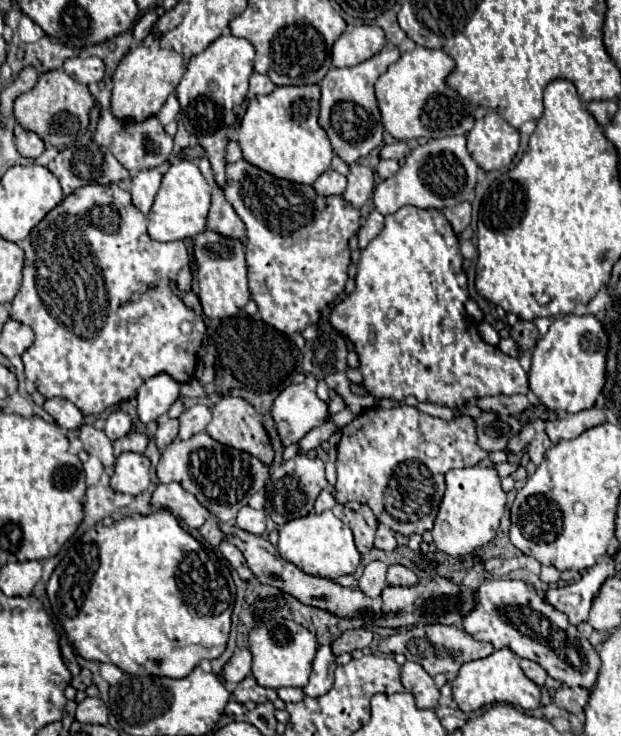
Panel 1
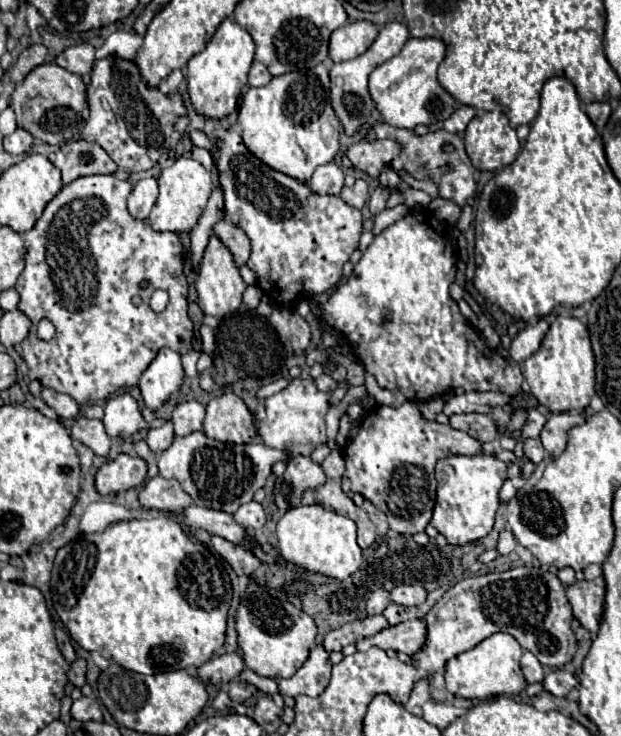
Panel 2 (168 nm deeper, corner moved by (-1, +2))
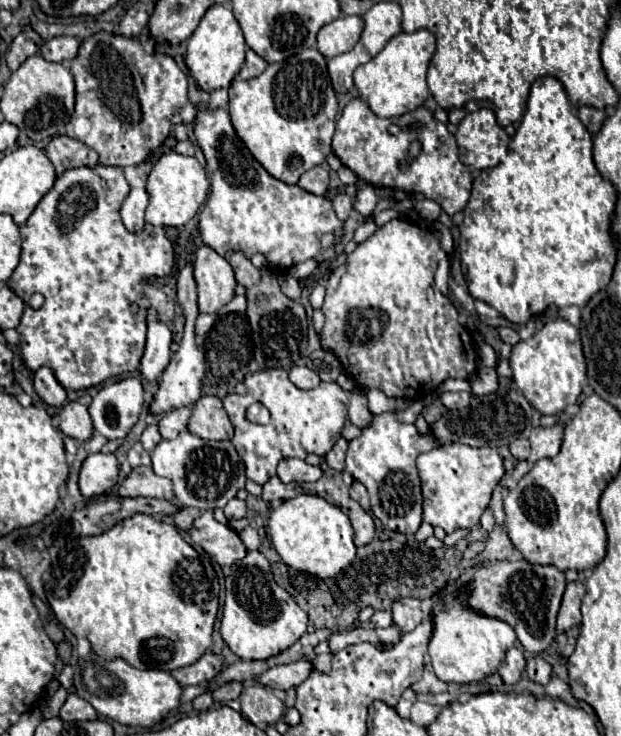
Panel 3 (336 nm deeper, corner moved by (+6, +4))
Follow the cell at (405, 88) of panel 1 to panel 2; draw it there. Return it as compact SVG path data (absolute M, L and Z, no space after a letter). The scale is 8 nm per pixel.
M410 38L402 52L382 66L378 66L370 78L370 94L376 104L376 110L382 114L384 122L394 128L406 128L412 130L420 124L424 126L436 126L448 120L458 110L458 100L448 94L442 84L438 82L436 70L440 62L446 56L446 46L438 38Z

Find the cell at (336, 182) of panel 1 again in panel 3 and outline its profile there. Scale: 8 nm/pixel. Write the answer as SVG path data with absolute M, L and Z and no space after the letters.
M315 166L299 178L297 186L301 186L303 190L307 190L311 194L325 194L327 186L329 186L329 170L323 166Z

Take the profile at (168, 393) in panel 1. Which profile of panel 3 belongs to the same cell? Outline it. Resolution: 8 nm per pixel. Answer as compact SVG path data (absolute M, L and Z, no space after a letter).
M157 310L147 312L147 344L141 358L141 374L147 380L157 380L171 358L171 328L159 318Z

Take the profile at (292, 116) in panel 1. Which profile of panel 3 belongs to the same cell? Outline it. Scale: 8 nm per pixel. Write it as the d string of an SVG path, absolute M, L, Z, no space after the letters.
M307 48L283 62L267 64L263 74L251 80L235 78L229 86L229 114L237 136L245 142L249 152L273 178L287 184L295 184L303 172L327 160L327 156L331 154L331 138L335 132L337 110L337 94L331 86L327 60L315 48Z

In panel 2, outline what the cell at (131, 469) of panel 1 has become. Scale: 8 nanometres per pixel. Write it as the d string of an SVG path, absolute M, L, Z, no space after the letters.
M118 454L116 460L108 460L96 474L96 490L100 494L116 494L144 484L148 464L140 456Z

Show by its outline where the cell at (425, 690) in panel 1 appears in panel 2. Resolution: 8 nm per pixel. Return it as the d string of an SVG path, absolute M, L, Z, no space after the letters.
M418 680L418 682L414 684L414 688L412 688L410 700L408 700L404 706L406 706L408 712L420 716L420 714L422 714L422 706L424 706L428 700L432 700L432 698L430 698L430 684L428 684L428 680Z

